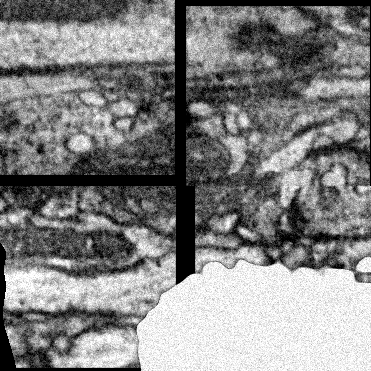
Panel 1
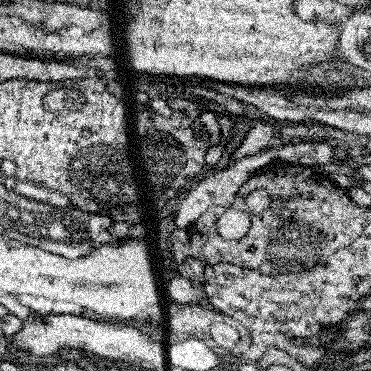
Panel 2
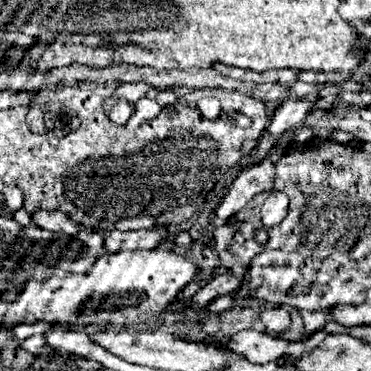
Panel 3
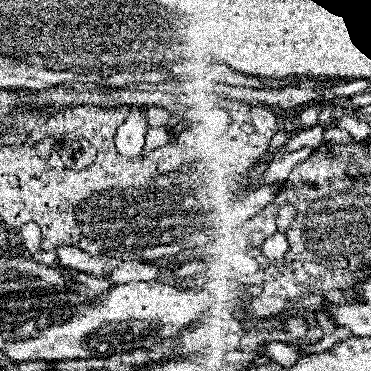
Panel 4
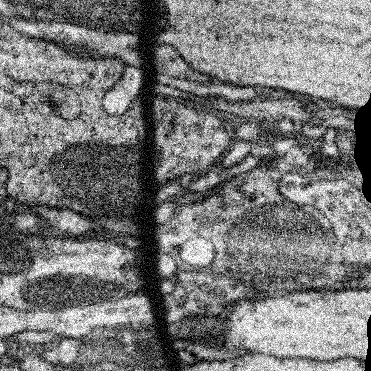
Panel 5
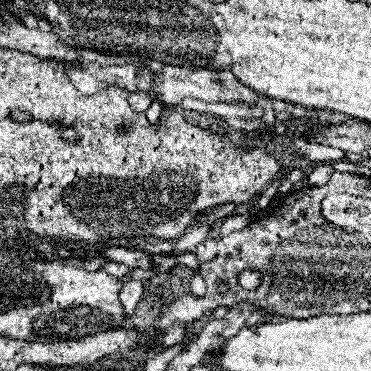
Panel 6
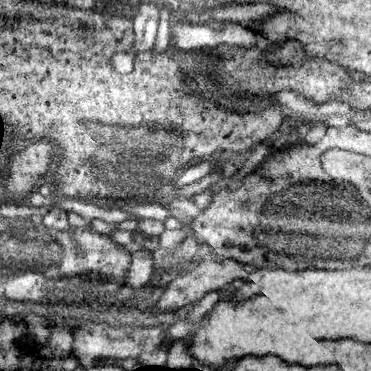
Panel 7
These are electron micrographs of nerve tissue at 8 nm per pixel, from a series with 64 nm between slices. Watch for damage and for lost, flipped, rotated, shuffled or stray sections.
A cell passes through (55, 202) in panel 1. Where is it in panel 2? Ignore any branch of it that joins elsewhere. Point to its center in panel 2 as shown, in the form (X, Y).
(37, 192)

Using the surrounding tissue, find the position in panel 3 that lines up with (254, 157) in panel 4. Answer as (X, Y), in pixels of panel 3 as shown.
(243, 148)

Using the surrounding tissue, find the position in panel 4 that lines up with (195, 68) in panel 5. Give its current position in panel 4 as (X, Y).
(245, 65)

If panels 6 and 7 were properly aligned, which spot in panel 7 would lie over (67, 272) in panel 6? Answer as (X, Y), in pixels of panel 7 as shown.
(85, 236)

